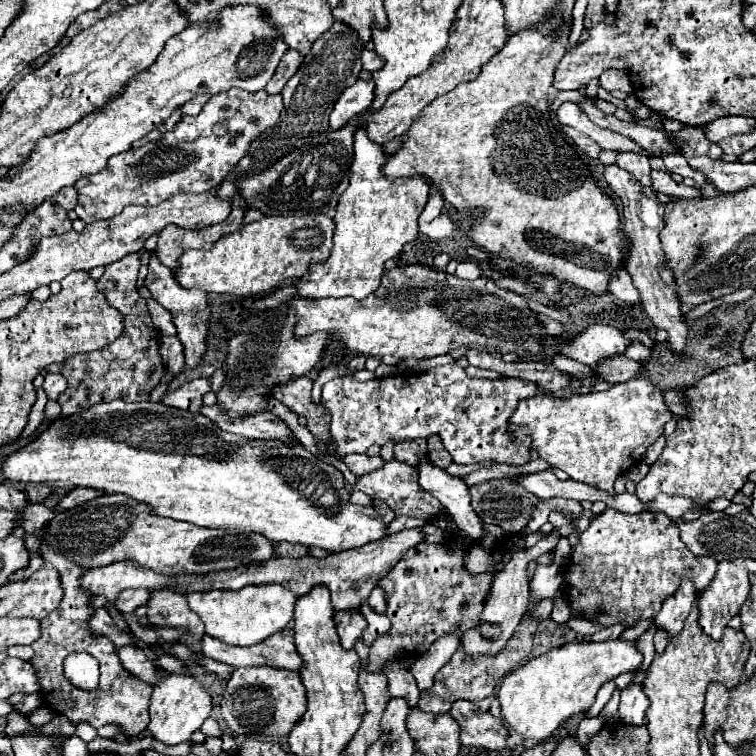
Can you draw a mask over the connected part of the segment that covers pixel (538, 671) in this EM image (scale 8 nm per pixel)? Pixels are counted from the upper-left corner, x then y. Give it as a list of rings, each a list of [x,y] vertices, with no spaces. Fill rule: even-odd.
[[[571,641],[565,643],[559,649],[553,649],[541,657],[535,657],[527,661],[523,667],[511,671],[501,687],[499,687],[499,701],[501,701],[501,713],[505,719],[505,725],[509,731],[521,733],[525,739],[549,739],[567,719],[587,713],[589,707],[595,703],[597,691],[611,679],[619,677],[621,673],[633,673],[641,667],[643,655],[637,649],[635,641],[603,641],[603,643],[593,643],[593,641]]]

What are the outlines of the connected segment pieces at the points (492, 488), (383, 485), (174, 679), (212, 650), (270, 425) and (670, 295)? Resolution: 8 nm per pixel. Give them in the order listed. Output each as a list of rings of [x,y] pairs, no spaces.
[[[499,479],[499,481],[485,481],[469,489],[471,495],[471,505],[479,519],[487,525],[499,525],[507,533],[519,533],[525,529],[525,525],[531,521],[531,513],[535,505],[539,503],[539,497],[523,489],[517,481],[509,479]]]
[[[389,461],[381,469],[359,477],[359,481],[353,489],[359,489],[359,491],[367,493],[369,497],[385,499],[385,503],[391,505],[395,515],[415,515],[415,517],[421,517],[421,519],[429,519],[429,513],[443,511],[443,507],[439,505],[439,501],[431,493],[423,491],[417,481],[419,481],[419,473],[417,473],[415,467],[401,463],[401,461]]]
[[[167,675],[167,681],[161,681],[157,687],[153,687],[149,713],[151,713],[151,723],[147,727],[149,733],[165,745],[177,745],[187,741],[209,717],[211,697],[201,687],[201,683],[197,683],[191,675]]]
[[[287,627],[271,635],[267,641],[261,641],[259,645],[251,645],[251,647],[233,647],[223,641],[215,641],[211,637],[203,637],[201,645],[205,657],[211,657],[215,661],[233,667],[269,665],[275,669],[289,669],[289,671],[301,671],[303,667],[303,659],[295,649],[293,627]]]
[[[213,405],[213,407],[203,407],[201,413],[205,417],[209,417],[211,421],[215,421],[223,431],[229,433],[237,433],[243,435],[247,439],[277,439],[285,445],[299,445],[299,441],[295,439],[295,435],[291,433],[291,429],[271,411],[267,413],[259,413],[255,417],[245,417],[243,421],[227,421],[227,417],[223,417],[223,411]]]
[[[609,165],[605,169],[605,181],[611,185],[615,195],[623,201],[623,217],[625,217],[623,231],[625,231],[625,237],[629,237],[629,241],[631,241],[629,253],[627,253],[627,271],[633,279],[633,285],[637,287],[637,291],[641,295],[643,309],[651,317],[655,327],[665,329],[669,333],[669,343],[673,347],[673,355],[677,355],[681,359],[683,347],[689,337],[689,325],[681,311],[681,301],[675,291],[673,273],[669,269],[665,269],[665,265],[663,265],[665,253],[663,253],[663,247],[659,241],[659,233],[665,225],[663,205],[659,203],[657,195],[653,197],[653,189],[643,189],[629,173],[619,169],[617,165]]]

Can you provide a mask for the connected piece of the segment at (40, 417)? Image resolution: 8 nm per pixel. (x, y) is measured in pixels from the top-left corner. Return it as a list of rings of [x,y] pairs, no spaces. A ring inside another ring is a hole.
[[[42,387],[36,390],[36,394],[36,402],[32,407],[28,423],[20,435],[21,438],[25,438],[31,435],[44,420],[44,408],[48,401],[48,397]]]

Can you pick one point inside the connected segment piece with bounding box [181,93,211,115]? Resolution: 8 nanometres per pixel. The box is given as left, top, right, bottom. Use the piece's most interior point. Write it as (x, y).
(192, 107)

